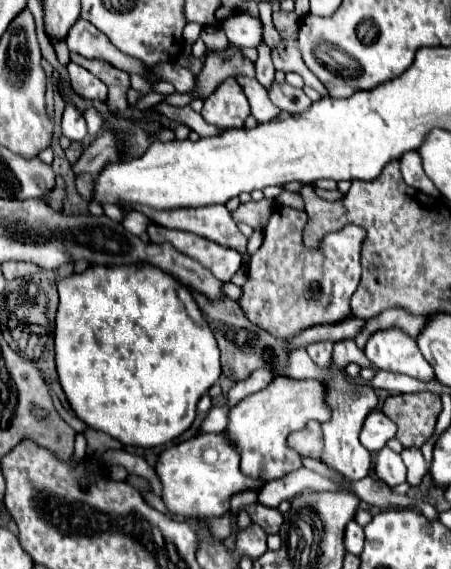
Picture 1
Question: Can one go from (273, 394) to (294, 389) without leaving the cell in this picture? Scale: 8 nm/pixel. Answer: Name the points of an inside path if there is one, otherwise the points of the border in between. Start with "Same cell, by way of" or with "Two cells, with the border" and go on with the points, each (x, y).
Same cell, by way of (284, 397)

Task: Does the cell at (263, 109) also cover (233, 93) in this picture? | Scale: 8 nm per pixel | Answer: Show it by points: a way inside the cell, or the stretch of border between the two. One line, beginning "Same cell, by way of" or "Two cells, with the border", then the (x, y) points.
Two cells, with the border (236, 77), (239, 86), (243, 88), (243, 92), (245, 93), (245, 96), (247, 96), (247, 100), (249, 101), (251, 115)

